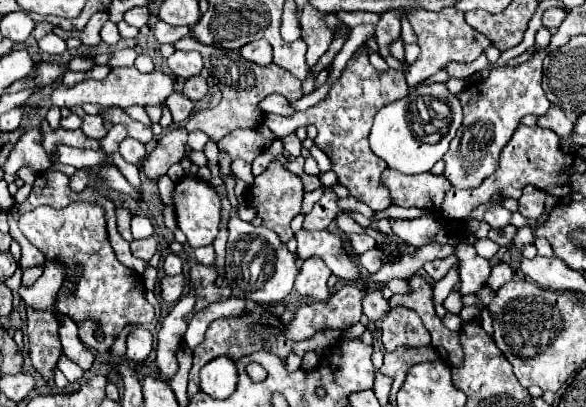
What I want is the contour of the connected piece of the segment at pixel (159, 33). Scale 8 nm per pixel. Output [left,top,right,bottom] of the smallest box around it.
[154,21,190,43]

